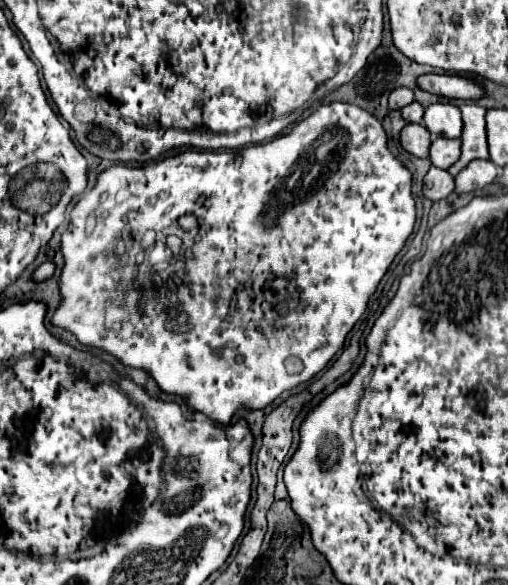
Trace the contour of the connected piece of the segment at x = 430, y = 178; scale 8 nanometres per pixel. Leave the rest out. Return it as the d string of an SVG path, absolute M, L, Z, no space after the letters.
M431 167L423 179L423 195L431 201L439 201L439 199L445 199L453 187L455 187L455 181L453 181L453 175L449 175L447 171L443 169L437 169L437 167Z

